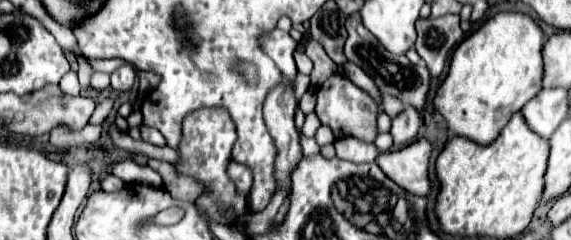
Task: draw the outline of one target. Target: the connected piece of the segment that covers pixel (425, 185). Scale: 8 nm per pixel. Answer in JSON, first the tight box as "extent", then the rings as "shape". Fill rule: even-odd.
{"extent":[376,139,432,195],"shape":[[[418,139],[408,147],[386,151],[376,157],[380,169],[400,187],[414,195],[428,195],[432,183],[428,179],[428,159],[432,145],[426,139]]]}

